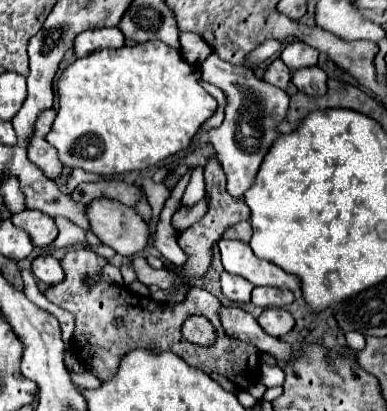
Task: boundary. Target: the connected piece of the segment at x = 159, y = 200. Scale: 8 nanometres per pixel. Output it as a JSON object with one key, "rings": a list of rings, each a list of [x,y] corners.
{"rings":[[[151,178],[143,180],[143,190],[145,190],[149,206],[153,208],[153,222],[157,222],[159,214],[161,214],[161,208],[165,204],[165,200],[169,198],[169,190],[163,184],[155,184]]]}

